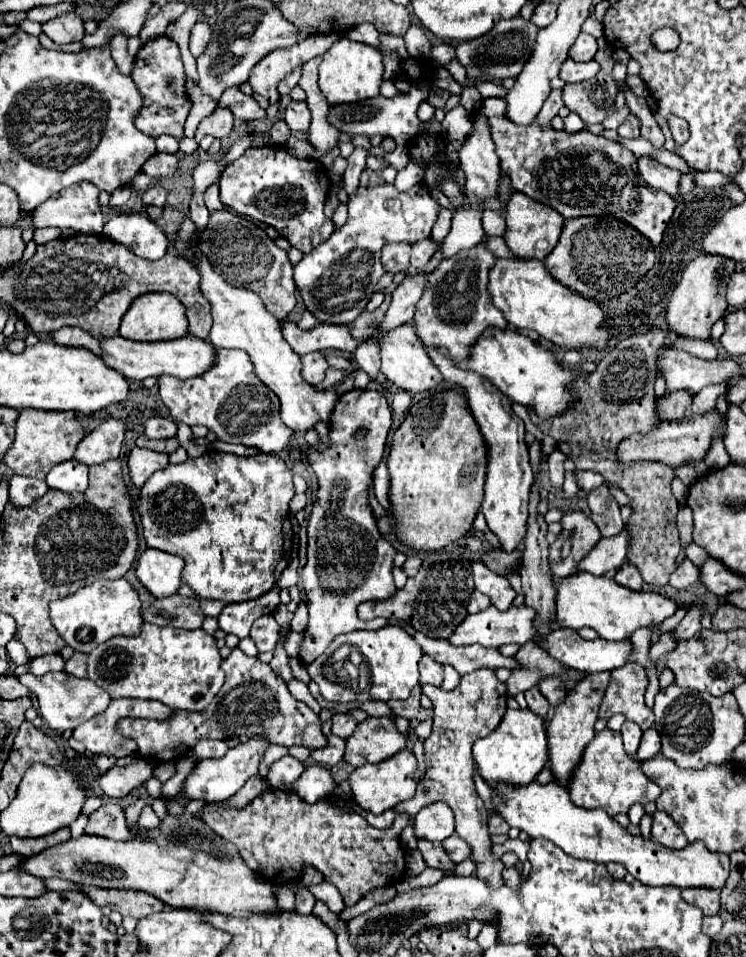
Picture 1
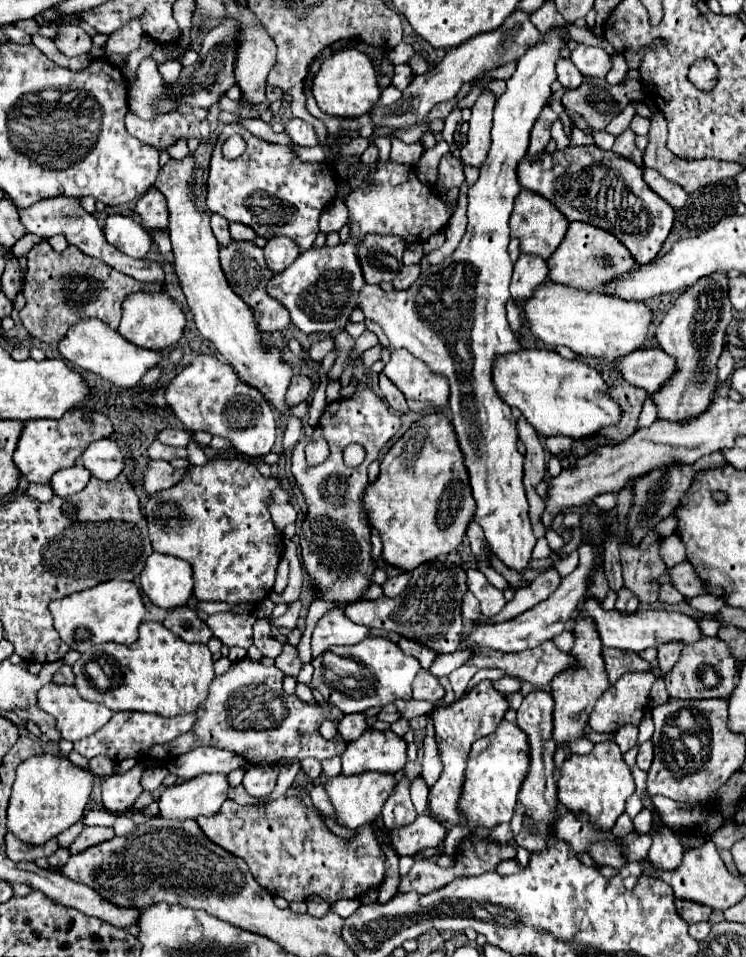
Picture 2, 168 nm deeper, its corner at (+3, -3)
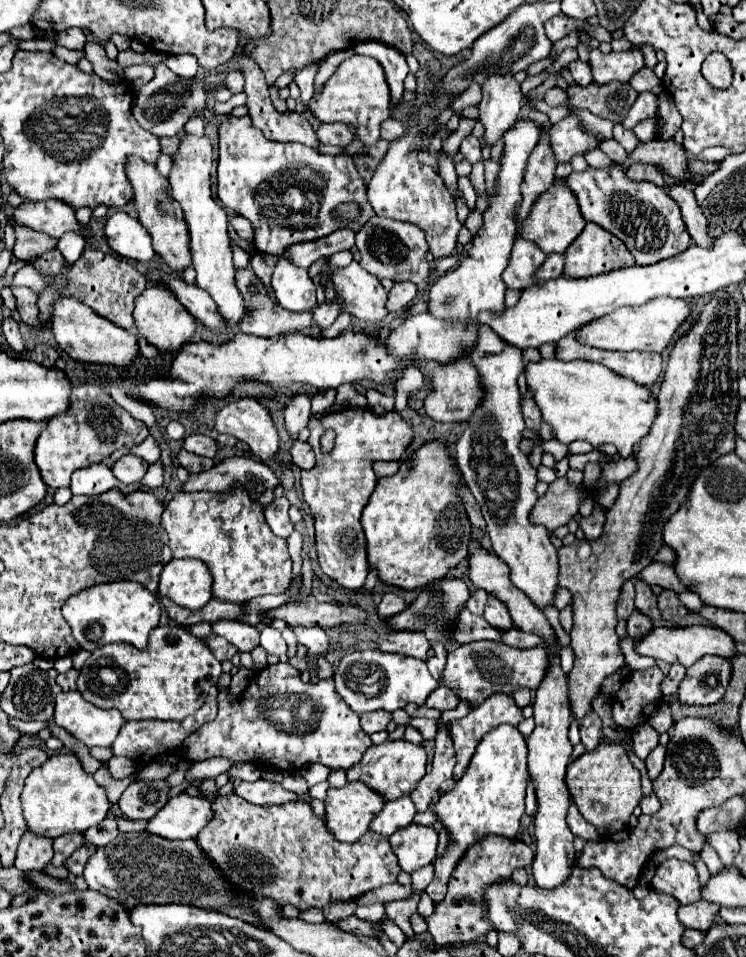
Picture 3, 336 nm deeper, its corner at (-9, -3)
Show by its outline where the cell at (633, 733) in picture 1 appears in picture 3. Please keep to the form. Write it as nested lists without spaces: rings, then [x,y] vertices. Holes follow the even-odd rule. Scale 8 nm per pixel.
[[[640,724],[632,732],[632,742],[634,742],[634,752],[640,760],[646,760],[646,756],[658,746],[658,732],[650,724]]]

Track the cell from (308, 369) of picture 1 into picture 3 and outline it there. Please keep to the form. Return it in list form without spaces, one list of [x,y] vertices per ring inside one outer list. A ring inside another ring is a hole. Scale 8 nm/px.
[[[300,394],[300,396],[290,398],[288,406],[284,408],[284,424],[286,424],[288,434],[290,434],[292,438],[296,438],[298,432],[306,428],[310,416],[312,416],[310,398],[308,398],[306,394]]]

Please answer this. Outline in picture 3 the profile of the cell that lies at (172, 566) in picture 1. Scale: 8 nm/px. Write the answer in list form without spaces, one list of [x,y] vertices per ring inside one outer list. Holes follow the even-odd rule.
[[[170,560],[160,576],[158,592],[188,610],[200,610],[212,598],[212,576],[202,560]]]

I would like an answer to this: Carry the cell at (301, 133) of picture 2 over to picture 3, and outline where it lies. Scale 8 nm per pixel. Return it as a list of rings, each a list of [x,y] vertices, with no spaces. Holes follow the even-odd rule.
[[[320,124],[318,128],[318,140],[322,144],[332,144],[332,146],[340,146],[340,148],[346,148],[356,136],[354,136],[354,130],[346,124]]]

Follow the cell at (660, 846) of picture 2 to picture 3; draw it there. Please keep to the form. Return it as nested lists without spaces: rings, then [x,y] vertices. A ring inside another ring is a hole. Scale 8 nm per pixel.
[[[688,862],[662,864],[652,878],[654,892],[674,896],[682,906],[698,902],[702,894],[702,886],[698,882],[698,872]]]

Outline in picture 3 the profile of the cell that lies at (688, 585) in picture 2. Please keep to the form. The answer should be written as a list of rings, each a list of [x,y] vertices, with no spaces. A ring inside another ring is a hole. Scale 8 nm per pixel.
[[[648,564],[648,566],[638,574],[638,578],[640,578],[640,580],[646,580],[646,584],[650,584],[650,586],[662,586],[662,588],[674,590],[674,592],[688,590],[688,588],[684,588],[684,584],[678,580],[674,568],[668,566],[668,564]]]

